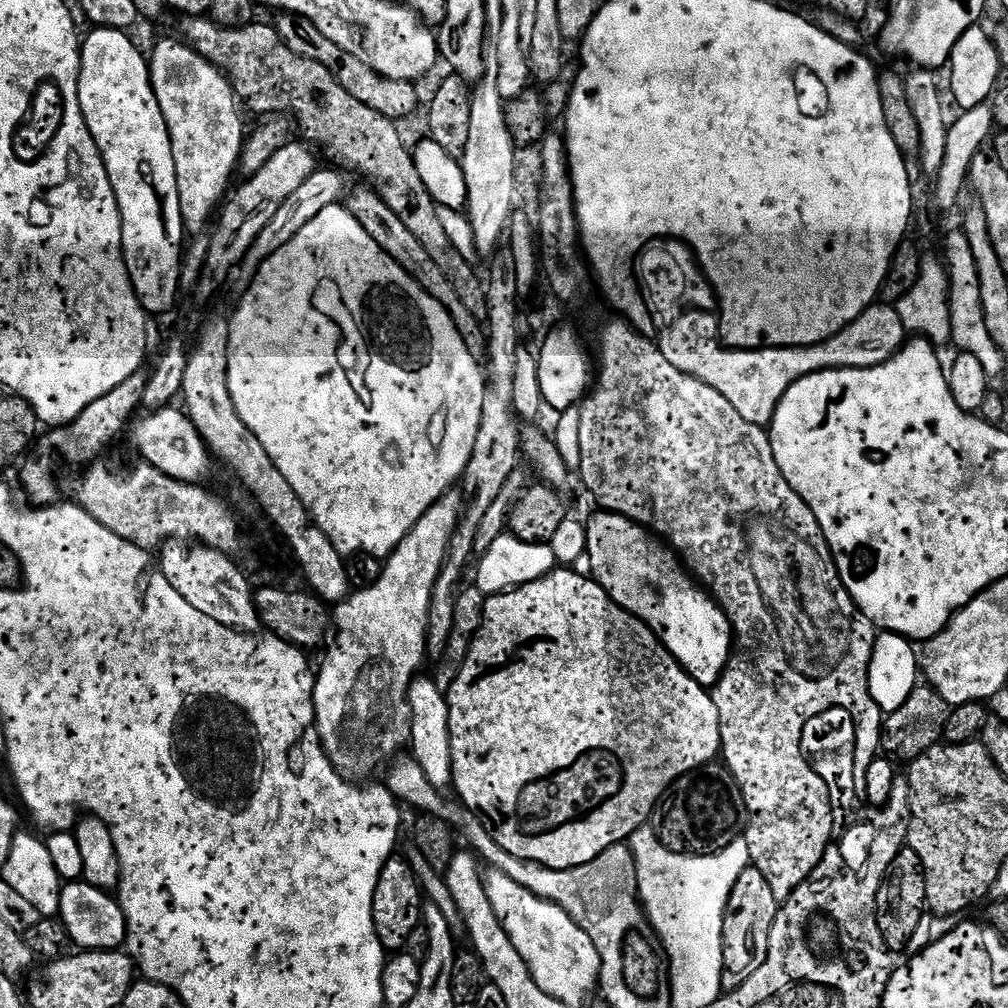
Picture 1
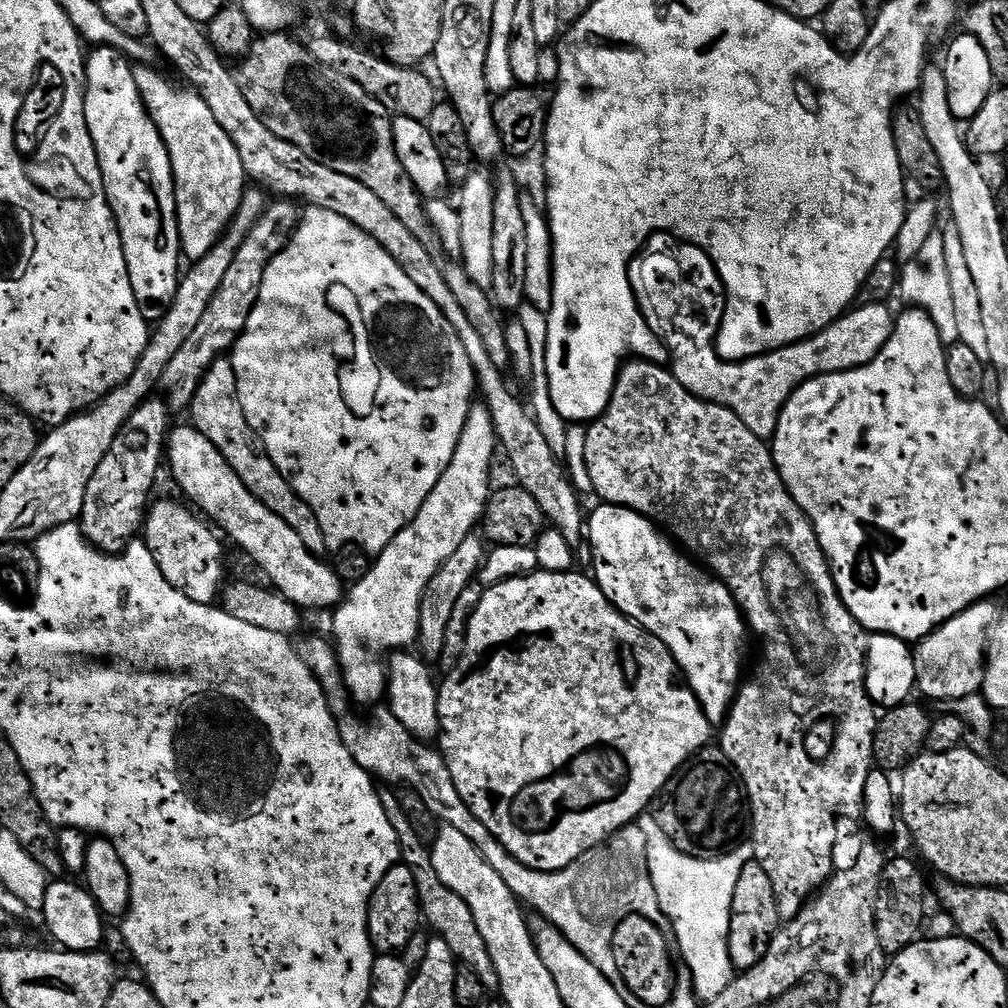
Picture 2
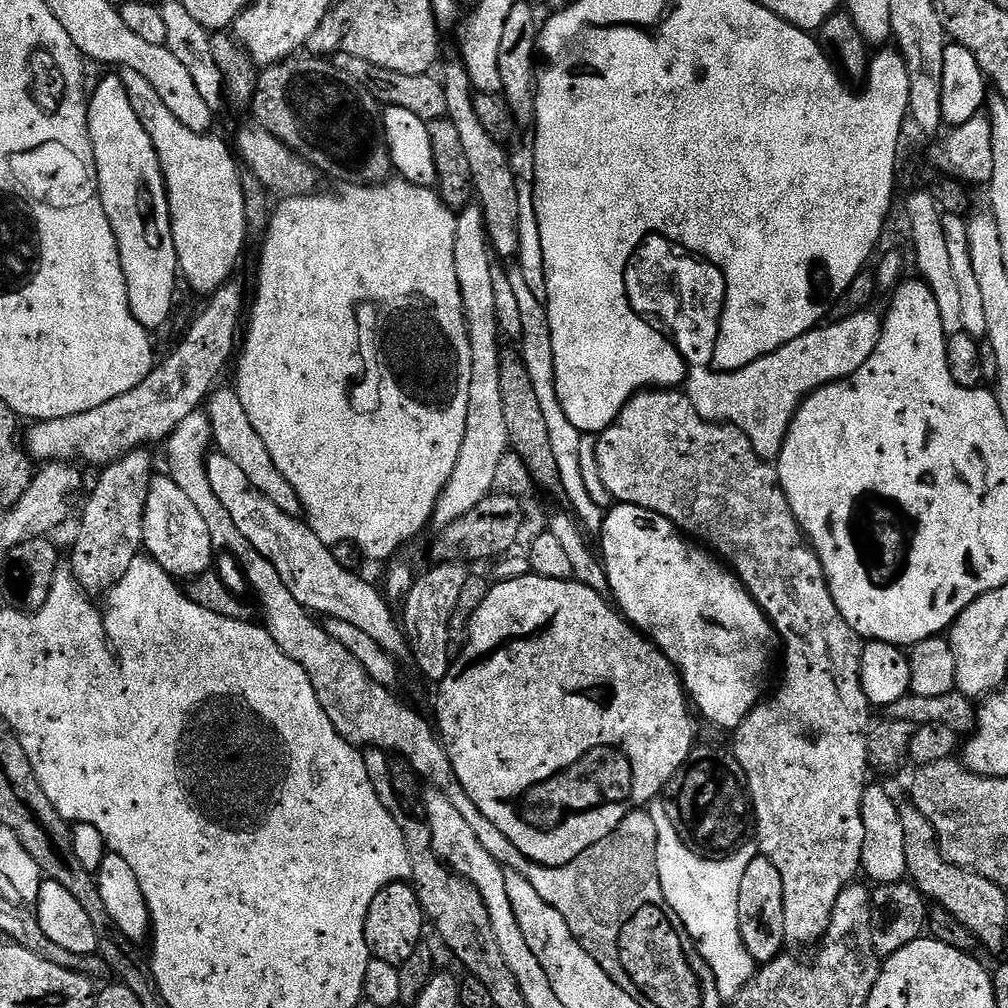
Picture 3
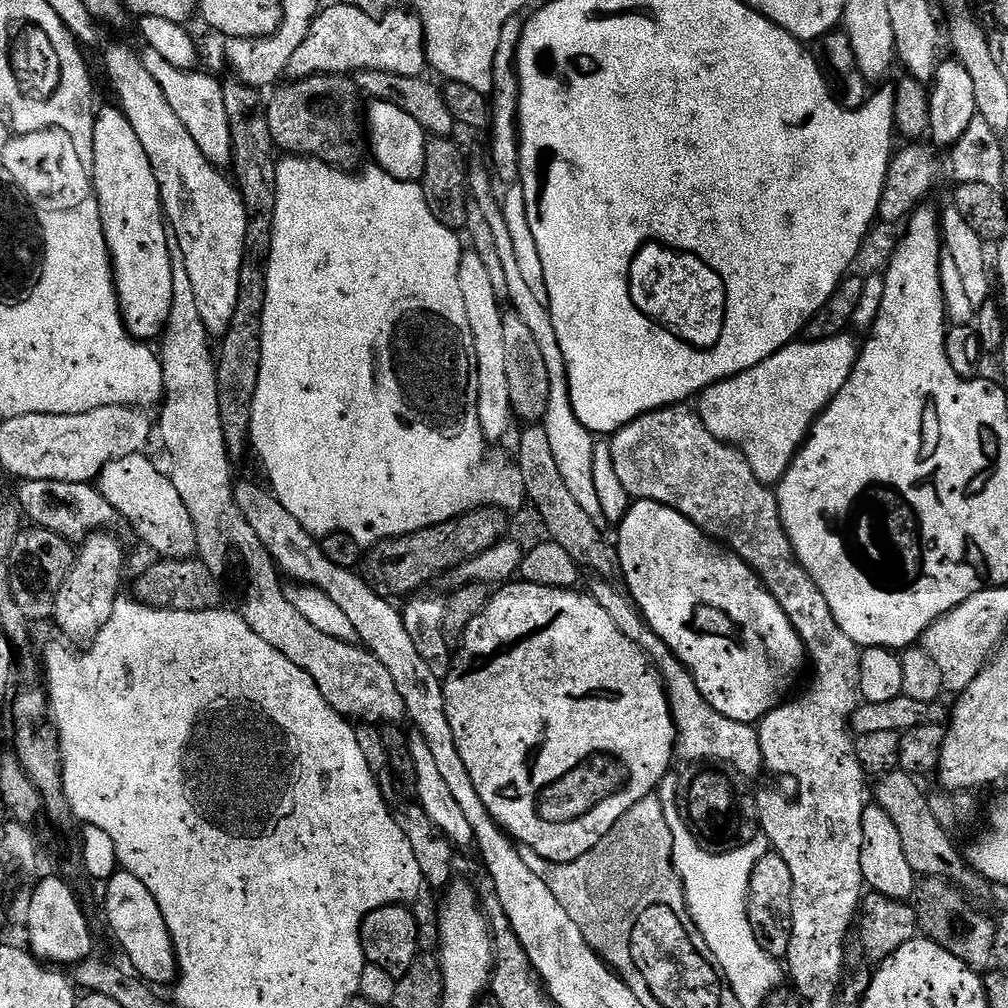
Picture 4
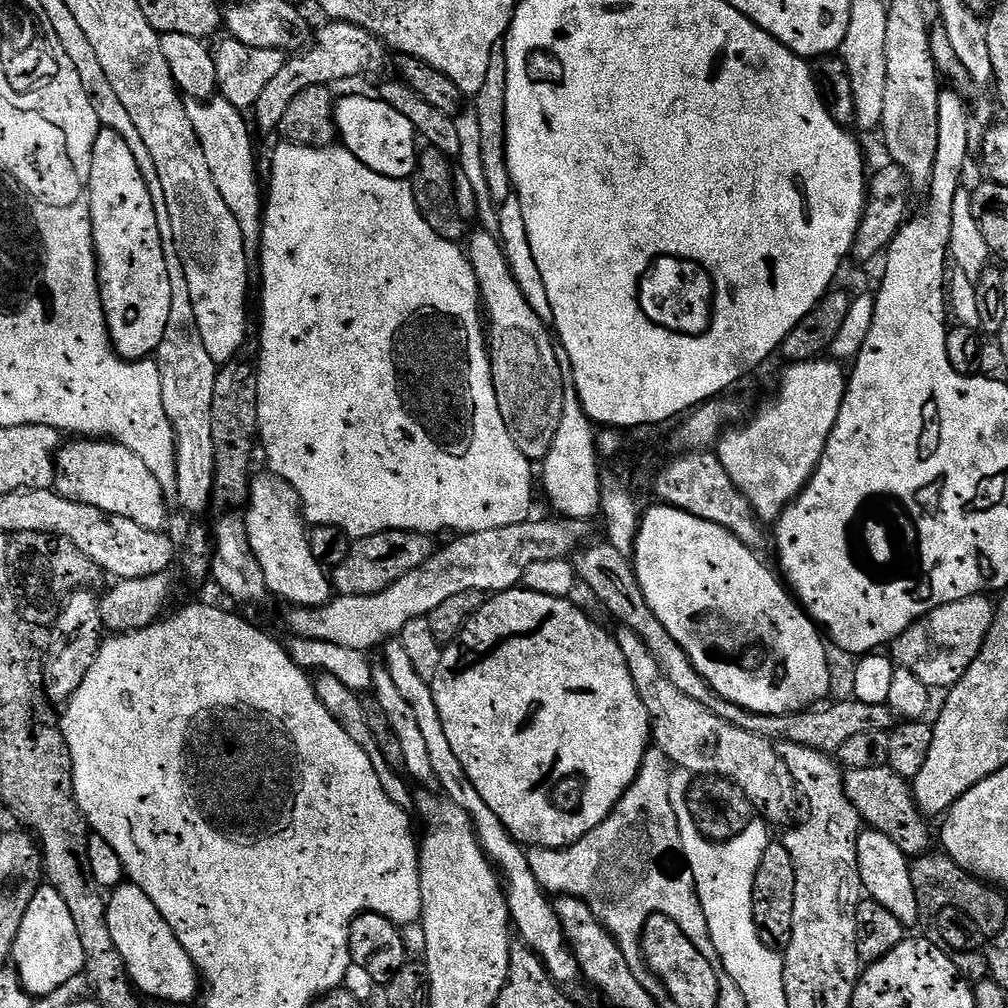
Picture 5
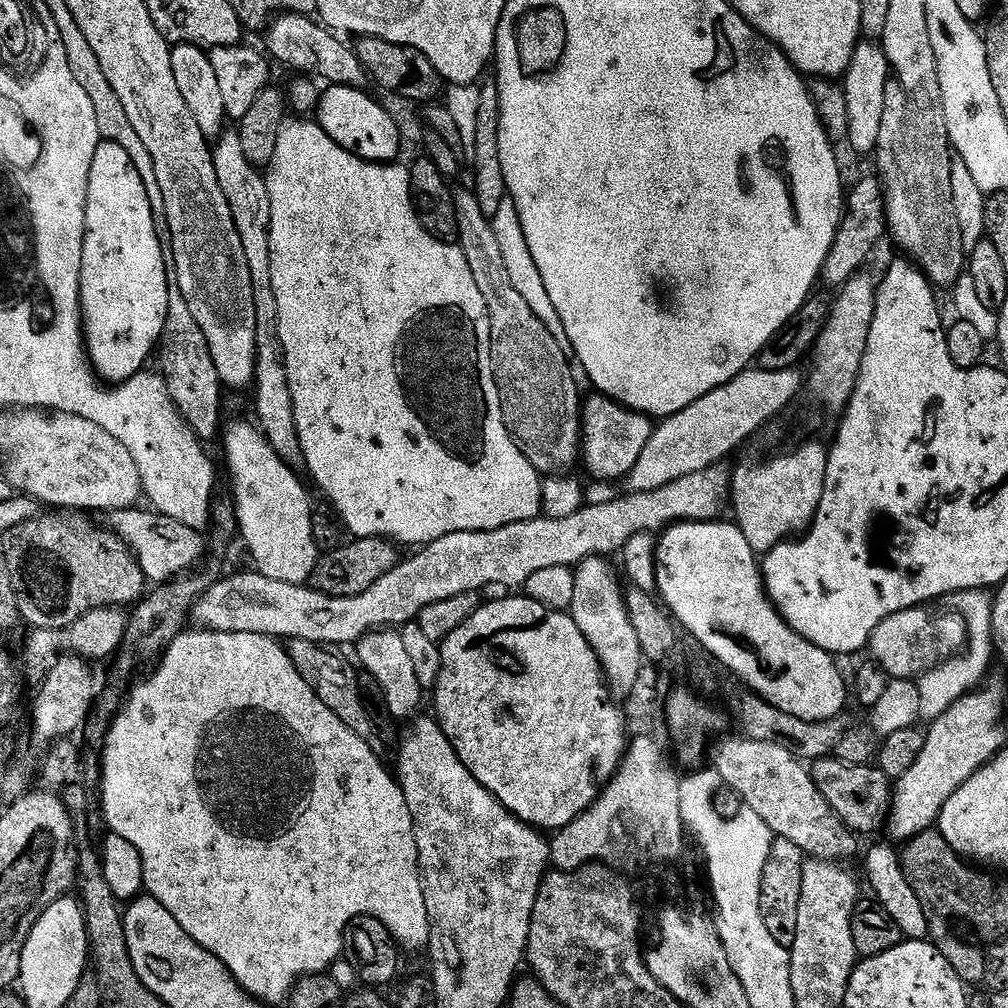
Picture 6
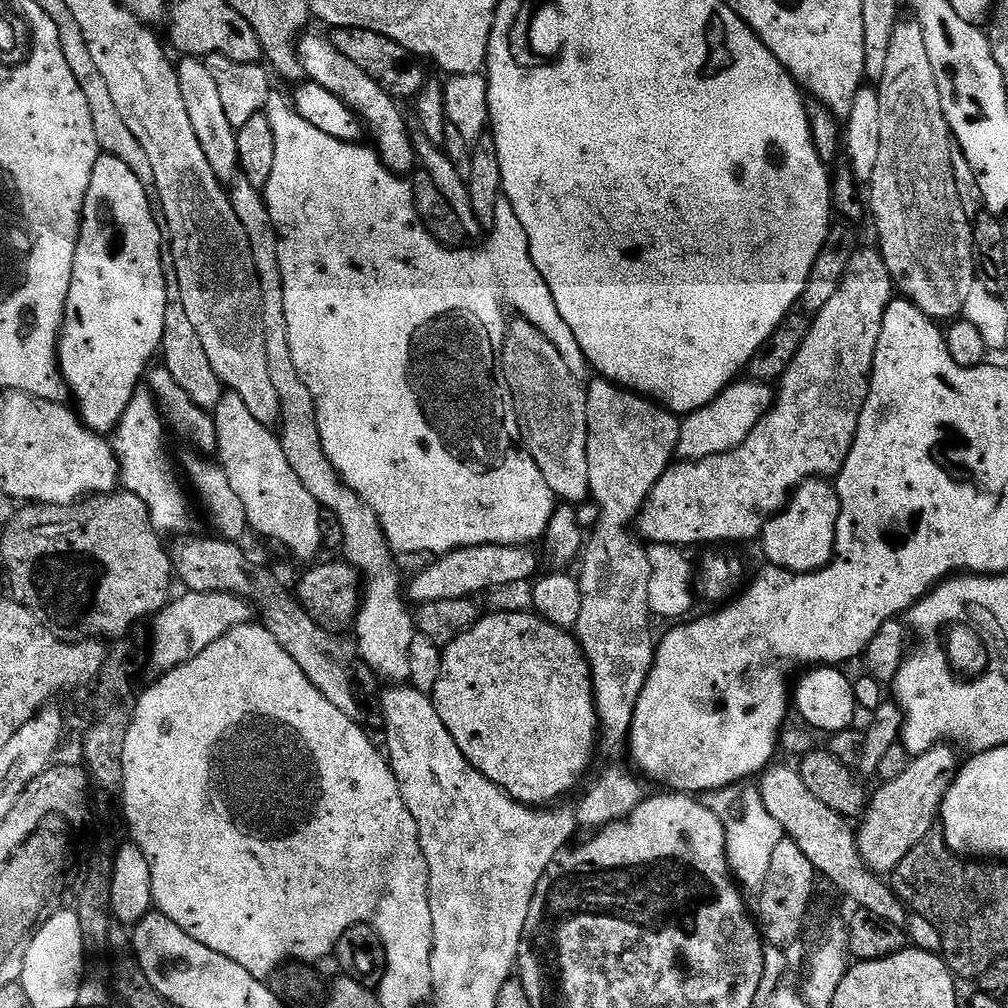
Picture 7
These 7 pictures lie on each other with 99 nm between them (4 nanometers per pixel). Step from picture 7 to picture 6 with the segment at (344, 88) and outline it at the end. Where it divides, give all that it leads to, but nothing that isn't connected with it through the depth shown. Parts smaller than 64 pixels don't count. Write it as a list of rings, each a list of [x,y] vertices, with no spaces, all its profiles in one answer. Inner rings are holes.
[[[285,12],[277,15],[268,26],[266,52],[273,61],[281,60],[282,63],[297,68],[300,71],[297,73],[300,74],[317,72],[317,74],[312,74],[319,77],[321,81],[326,80],[324,82],[329,85],[360,88],[364,84],[362,83],[363,80],[366,80],[364,63],[356,57],[355,51],[349,45],[347,48],[340,41],[343,39],[335,31],[329,30],[319,19],[313,18],[311,15],[303,16],[297,12]]]

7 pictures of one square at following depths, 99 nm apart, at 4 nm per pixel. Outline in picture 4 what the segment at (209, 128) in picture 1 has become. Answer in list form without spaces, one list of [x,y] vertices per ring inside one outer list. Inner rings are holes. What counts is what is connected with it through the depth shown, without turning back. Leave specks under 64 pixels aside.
[[[112,48],[104,56],[104,68],[108,71],[108,80],[112,83],[112,88],[116,91],[118,107],[120,111],[126,114],[126,118],[130,122],[130,126],[134,126],[134,134],[138,134],[138,142],[142,142],[142,150],[146,150],[146,154],[150,158],[150,166],[154,170],[154,178],[158,178],[158,190],[160,191],[160,201],[164,207],[166,223],[170,229],[171,235],[178,238],[178,246],[182,246],[182,259],[186,261],[186,271],[190,273],[190,283],[194,286],[194,302],[198,302],[198,310],[202,317],[202,322],[206,322],[206,330],[209,337],[222,338],[230,330],[230,326],[234,322],[234,309],[238,307],[238,278],[242,274],[242,258],[244,257],[244,247],[246,246],[246,206],[240,197],[240,189],[236,187],[231,179],[224,177],[225,173],[221,169],[216,168],[206,158],[206,154],[202,154],[202,150],[198,150],[194,138],[190,138],[190,130],[186,130],[186,126],[182,126],[182,121],[178,119],[178,114],[174,114],[174,110],[170,110],[170,102],[166,102],[166,98],[162,98],[162,90],[158,87],[158,82],[154,82],[154,78],[150,78],[150,70],[146,70],[141,53],[131,52],[128,48]]]

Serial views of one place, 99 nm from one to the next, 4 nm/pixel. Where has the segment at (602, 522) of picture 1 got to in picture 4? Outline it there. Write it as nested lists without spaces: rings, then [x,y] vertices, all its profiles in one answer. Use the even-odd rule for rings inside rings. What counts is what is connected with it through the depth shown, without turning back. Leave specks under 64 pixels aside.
[[[653,500],[632,502],[624,520],[618,525],[618,531],[620,533],[614,536],[614,543],[618,550],[620,575],[627,595],[639,608],[645,622],[654,630],[654,634],[658,634],[658,638],[662,638],[662,642],[666,642],[666,646],[670,646],[674,655],[684,663],[684,668],[694,678],[696,688],[702,694],[702,698],[706,698],[706,702],[710,702],[710,706],[714,710],[718,710],[718,714],[726,714],[726,718],[734,718],[734,722],[751,725],[755,725],[767,712],[774,710],[779,704],[783,704],[789,693],[793,691],[791,688],[795,686],[800,671],[803,668],[805,671],[804,643],[798,630],[794,630],[790,618],[786,618],[786,610],[782,610],[782,606],[778,606],[775,598],[764,589],[764,583],[756,576],[755,570],[741,556],[733,556],[727,548],[721,546],[711,536],[707,536],[701,528],[694,526],[694,522],[690,522],[685,516],[678,514],[678,510],[674,510],[670,506],[662,506]]]

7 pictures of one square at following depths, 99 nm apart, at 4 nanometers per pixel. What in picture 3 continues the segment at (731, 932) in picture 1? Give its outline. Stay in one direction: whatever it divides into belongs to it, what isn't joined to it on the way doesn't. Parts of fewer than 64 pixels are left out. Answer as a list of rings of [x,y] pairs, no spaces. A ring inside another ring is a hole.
[[[757,854],[754,862],[746,866],[746,874],[742,874],[742,886],[738,886],[738,926],[742,934],[742,942],[750,958],[755,960],[757,965],[766,965],[785,951],[788,935],[786,934],[786,902],[782,894],[782,874],[778,874],[770,858]]]

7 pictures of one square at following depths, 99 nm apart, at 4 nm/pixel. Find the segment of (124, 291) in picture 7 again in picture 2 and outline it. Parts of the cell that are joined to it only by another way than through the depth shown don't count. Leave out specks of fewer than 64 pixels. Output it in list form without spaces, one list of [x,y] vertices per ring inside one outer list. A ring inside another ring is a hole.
[[[97,47],[87,57],[84,69],[84,109],[86,126],[96,147],[98,162],[102,170],[102,182],[108,204],[116,219],[122,238],[122,250],[126,258],[126,270],[130,274],[130,286],[134,286],[134,298],[144,312],[145,320],[159,322],[170,310],[174,294],[182,275],[182,253],[178,218],[176,217],[176,187],[172,181],[170,154],[146,110],[144,100],[134,82],[133,65],[123,52],[115,48]]]

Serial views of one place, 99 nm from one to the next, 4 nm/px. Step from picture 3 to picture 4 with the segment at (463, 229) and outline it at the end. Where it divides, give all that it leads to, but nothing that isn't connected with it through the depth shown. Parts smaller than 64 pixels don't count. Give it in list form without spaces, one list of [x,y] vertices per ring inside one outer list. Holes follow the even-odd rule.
[[[471,250],[461,251],[456,266],[458,286],[466,306],[466,318],[470,321],[470,334],[474,338],[474,358],[478,370],[478,422],[482,422],[484,439],[500,440],[514,424],[514,413],[510,402],[510,386],[506,383],[506,346],[502,335],[502,322],[506,312],[502,301],[494,294],[494,282],[486,271],[482,258]]]

